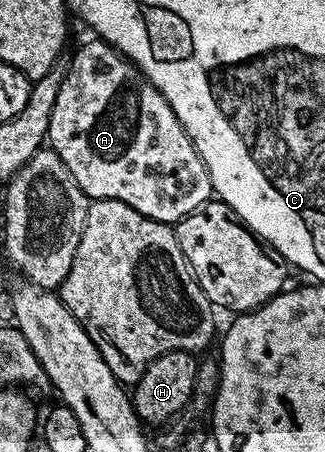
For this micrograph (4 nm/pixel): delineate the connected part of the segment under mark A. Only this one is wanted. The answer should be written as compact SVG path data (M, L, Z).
M99 39L91 40L86 42L76 54L71 54L68 74L58 91L58 99L54 102L54 111L50 115L50 127L46 138L47 144L58 155L58 159L62 159L62 163L66 163L70 175L74 175L78 187L89 199L121 201L130 207L134 207L134 211L138 211L155 221L167 221L169 223L181 221L186 215L190 215L195 209L205 205L213 196L210 175L206 171L206 167L202 163L190 135L182 127L182 123L178 123L178 115L174 115L170 103L166 103L166 99L144 78L143 73L128 58L121 57L120 52L115 47L107 45L105 41Z

